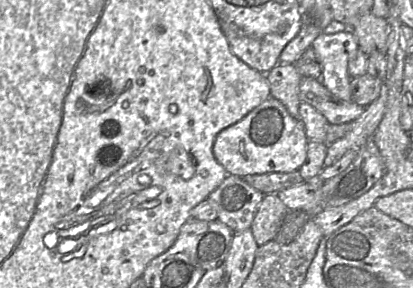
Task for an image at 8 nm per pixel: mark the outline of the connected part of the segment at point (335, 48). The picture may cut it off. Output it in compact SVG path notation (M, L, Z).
M350 30L335 34L321 33L310 47L321 66L321 84L338 99L351 101L348 61L359 50L354 34Z

